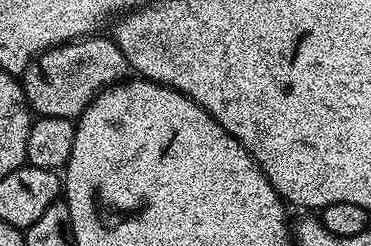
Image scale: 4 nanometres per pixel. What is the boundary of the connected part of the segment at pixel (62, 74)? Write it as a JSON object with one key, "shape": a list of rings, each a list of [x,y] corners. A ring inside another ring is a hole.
{"shape":[[[88,36],[82,40],[51,46],[23,69],[21,81],[27,104],[36,115],[78,119],[99,91],[126,79],[129,67],[114,37]]]}

